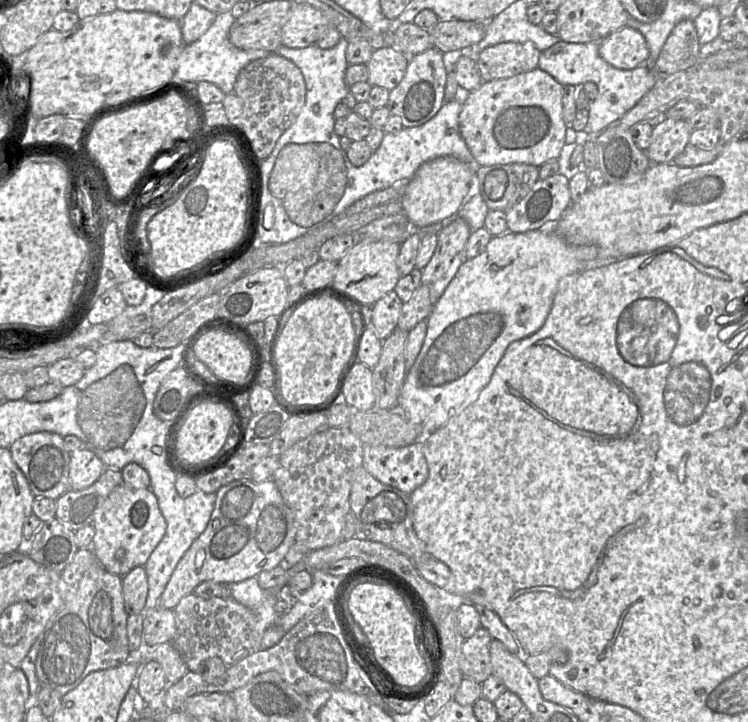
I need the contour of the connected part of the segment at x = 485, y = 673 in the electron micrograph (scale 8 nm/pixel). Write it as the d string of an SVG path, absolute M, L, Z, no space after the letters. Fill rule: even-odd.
M484 627L480 628L462 645L460 670L463 677L482 683L492 674L490 657L491 636Z

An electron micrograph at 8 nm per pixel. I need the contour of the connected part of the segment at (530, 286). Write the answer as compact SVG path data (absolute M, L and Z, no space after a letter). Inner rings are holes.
M551 229L528 231L525 233L506 232L500 236L494 236L486 246L486 249L477 257L467 259L458 269L455 277L449 283L441 297L434 303L428 316L427 332L422 348L409 368L398 398L398 409L388 411L402 412L410 421L422 427L422 437L444 426L452 416L464 410L472 404L488 385L491 377L502 359L508 346L517 340L523 339L538 331L545 323L550 312L559 281L568 276L586 270L586 263L597 258L599 249L595 245L575 246L567 243L562 237L552 232Z

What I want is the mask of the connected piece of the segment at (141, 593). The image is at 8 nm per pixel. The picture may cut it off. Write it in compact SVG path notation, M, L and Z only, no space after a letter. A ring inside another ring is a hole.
M137 566L124 575L122 590L127 614L144 613L148 596L148 577L145 567Z

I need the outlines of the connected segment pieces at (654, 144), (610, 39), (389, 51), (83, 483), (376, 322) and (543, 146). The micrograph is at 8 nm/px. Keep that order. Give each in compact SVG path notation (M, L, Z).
M660 117L655 120L646 153L653 164L672 163L689 143L692 129L686 120Z
M624 26L599 42L599 55L615 68L631 70L645 63L649 49L642 33Z
M393 45L373 50L371 58L366 64L368 68L367 82L371 86L379 86L390 92L403 79L409 58Z
M80 448L70 455L70 488L82 490L92 485L105 471L106 466L92 451Z
M392 290L373 304L371 325L380 340L385 340L396 328L403 302Z
M539 67L510 78L483 82L479 88L464 96L459 114L459 131L479 167L530 164L540 167L559 158L566 145L569 124L564 116L563 85Z

